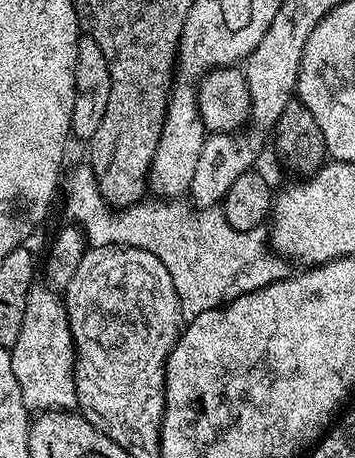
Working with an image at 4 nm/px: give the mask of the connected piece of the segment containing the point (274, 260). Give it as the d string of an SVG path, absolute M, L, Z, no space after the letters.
M90 166L75 167L71 172L68 170L65 175L65 186L61 191L61 203L63 199L63 215L68 224L74 225L82 231L83 236L87 239L87 247L132 247L133 249L145 249L145 253L153 253L153 257L157 257L157 261L161 261L161 265L165 265L165 269L169 269L169 277L173 277L173 289L177 289L177 301L179 308L183 314L184 320L190 321L198 317L201 313L209 313L209 309L217 309L223 307L226 303L231 303L237 297L241 297L245 293L253 293L257 289L261 289L270 283L276 283L279 279L287 278L289 267L282 258L273 257L269 250L269 239L265 234L263 227L258 227L252 231L238 231L229 225L229 221L225 221L222 210L219 207L200 207L196 209L187 201L155 201L155 204L147 203L148 201L140 201L133 207L126 209L113 209L104 201L99 192L99 186L95 180L95 174L92 173Z

